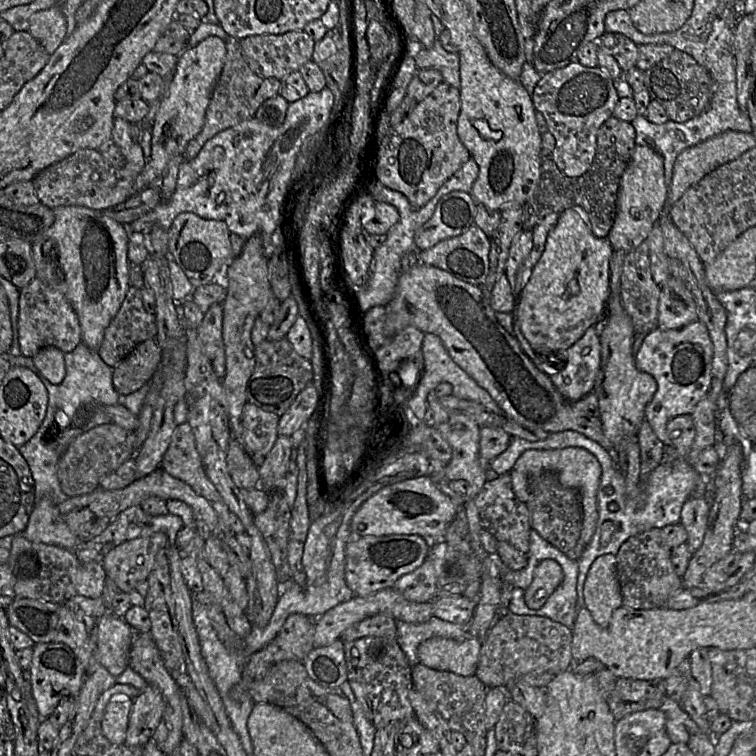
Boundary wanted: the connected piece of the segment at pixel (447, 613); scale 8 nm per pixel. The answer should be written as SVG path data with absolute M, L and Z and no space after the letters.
M464 595L442 596L434 599L432 603L434 616L460 625L465 625L472 620L478 604L477 600Z

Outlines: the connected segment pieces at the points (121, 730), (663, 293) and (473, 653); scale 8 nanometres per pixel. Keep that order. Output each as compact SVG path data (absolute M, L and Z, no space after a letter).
M113 695L102 719L102 733L113 744L124 745L129 723L132 699L126 695Z
M669 276L660 287L657 315L659 327L681 329L698 320L694 297L682 280Z
M434 637L418 648L418 662L438 671L448 671L461 676L474 676L480 655L482 640L469 638L454 641Z

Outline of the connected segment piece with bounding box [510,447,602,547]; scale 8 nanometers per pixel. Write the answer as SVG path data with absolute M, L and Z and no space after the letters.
M581 447L526 450L517 459L510 471L512 489L519 500L527 502L529 478L544 471L555 472L563 485L575 488L580 492L583 511L580 540L586 547L594 536L598 519L597 491L602 473L602 467L598 459L591 452Z

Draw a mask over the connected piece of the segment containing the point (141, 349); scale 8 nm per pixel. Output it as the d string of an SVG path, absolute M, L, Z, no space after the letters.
M154 339L137 345L118 365L113 367L112 383L123 396L149 383L161 360L161 349Z

